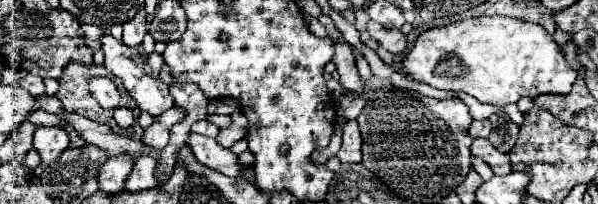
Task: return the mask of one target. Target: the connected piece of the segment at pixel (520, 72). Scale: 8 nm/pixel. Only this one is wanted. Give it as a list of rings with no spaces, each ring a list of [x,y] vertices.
[[[504,16],[466,18],[460,22],[424,30],[416,38],[412,50],[402,58],[400,72],[412,76],[418,82],[430,84],[432,88],[466,92],[476,100],[492,106],[516,104],[522,96],[534,98],[540,94],[568,94],[578,76],[572,68],[568,68],[560,46],[556,46],[552,36],[540,24],[524,22],[518,18],[504,18]]]

